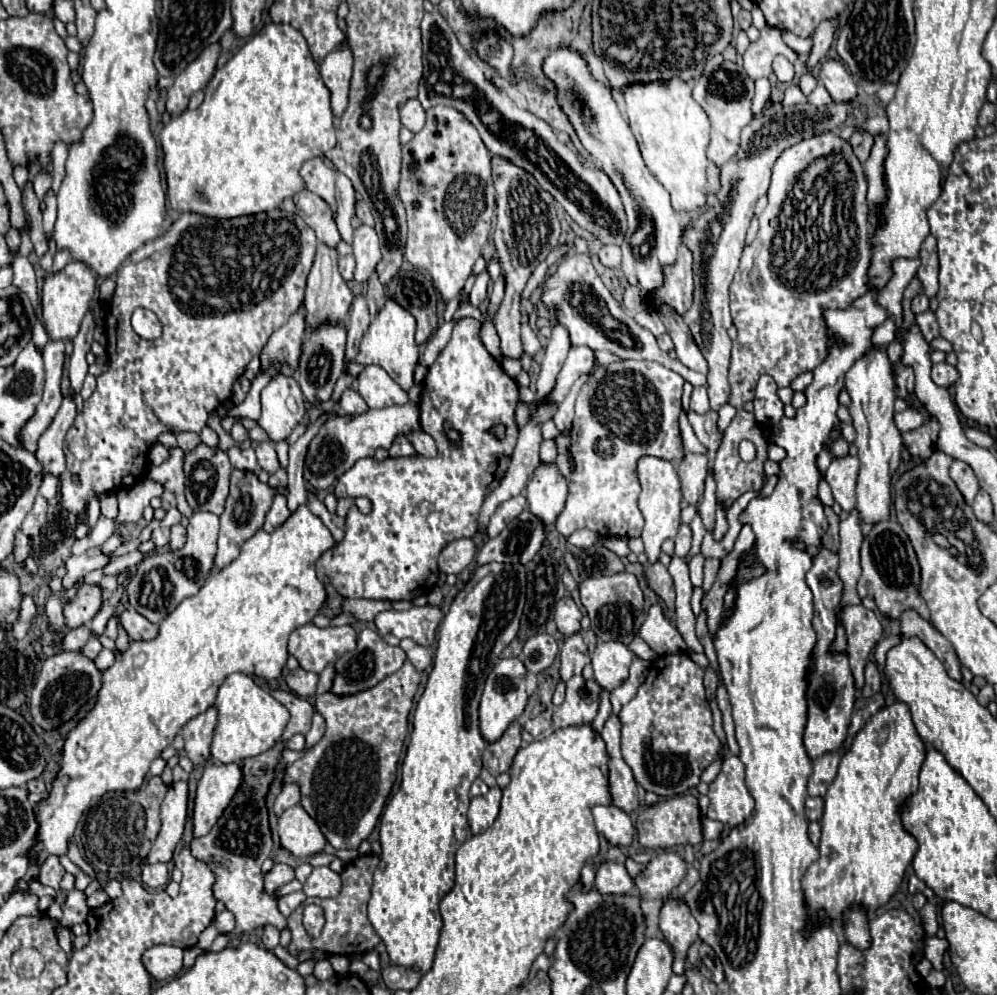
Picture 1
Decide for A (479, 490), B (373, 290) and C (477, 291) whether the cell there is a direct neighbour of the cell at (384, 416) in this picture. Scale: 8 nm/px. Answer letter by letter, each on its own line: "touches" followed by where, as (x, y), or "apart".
A: touches (354, 463)
B: apart
C: apart

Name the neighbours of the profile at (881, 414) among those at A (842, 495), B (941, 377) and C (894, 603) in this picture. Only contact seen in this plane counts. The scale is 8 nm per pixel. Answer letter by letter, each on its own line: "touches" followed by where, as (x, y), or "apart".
A: touches (856, 479)
B: apart
C: touches (882, 521)

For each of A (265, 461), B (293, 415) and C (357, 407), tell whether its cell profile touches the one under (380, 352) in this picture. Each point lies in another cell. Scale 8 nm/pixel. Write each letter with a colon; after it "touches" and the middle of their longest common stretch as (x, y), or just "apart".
A: apart
B: apart
C: apart

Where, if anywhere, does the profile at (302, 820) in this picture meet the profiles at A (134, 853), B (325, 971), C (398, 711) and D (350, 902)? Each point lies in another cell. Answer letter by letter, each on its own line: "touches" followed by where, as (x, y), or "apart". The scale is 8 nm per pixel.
A: apart
B: apart
C: touches (315, 823)
D: apart

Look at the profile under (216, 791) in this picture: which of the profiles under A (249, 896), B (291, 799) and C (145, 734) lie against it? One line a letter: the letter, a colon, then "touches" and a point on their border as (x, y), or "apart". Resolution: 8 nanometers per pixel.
A: touches (227, 806)
B: apart
C: apart

